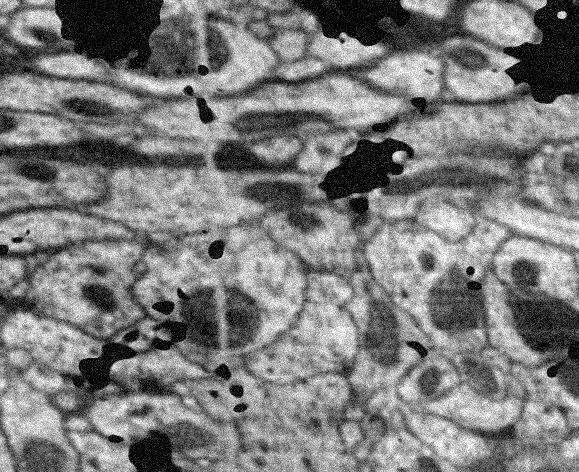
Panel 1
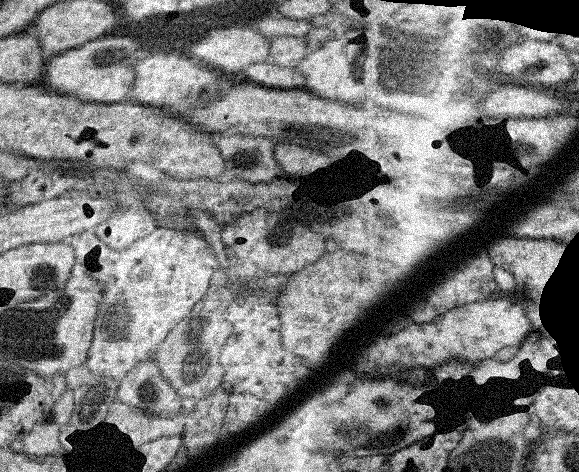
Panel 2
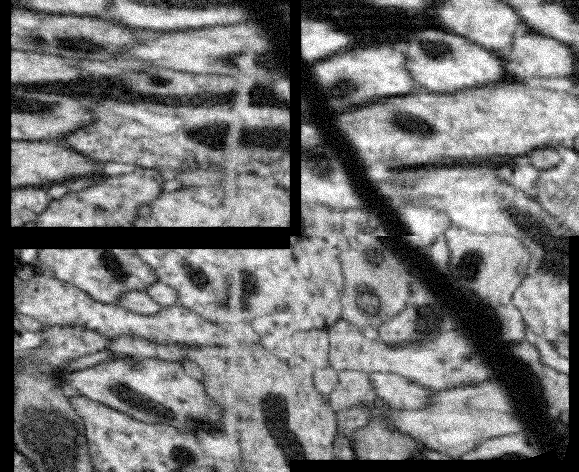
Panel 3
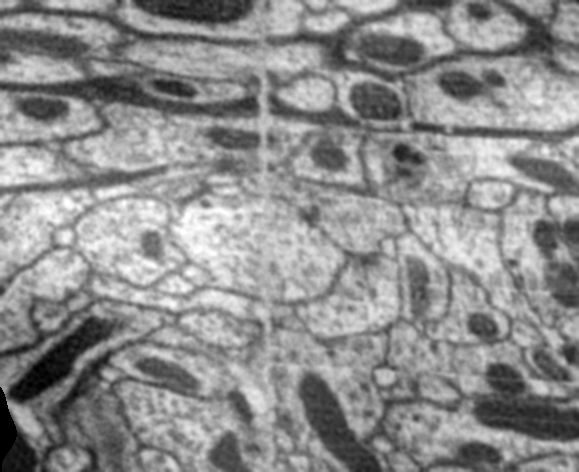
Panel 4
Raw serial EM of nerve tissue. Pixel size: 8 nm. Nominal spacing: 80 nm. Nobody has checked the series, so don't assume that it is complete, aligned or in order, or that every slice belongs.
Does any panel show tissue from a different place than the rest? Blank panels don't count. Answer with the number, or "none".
none

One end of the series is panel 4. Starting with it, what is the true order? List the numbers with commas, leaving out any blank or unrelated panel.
4, 3, 2, 1

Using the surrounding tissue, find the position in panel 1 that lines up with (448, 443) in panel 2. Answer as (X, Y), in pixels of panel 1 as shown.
(86, 445)

